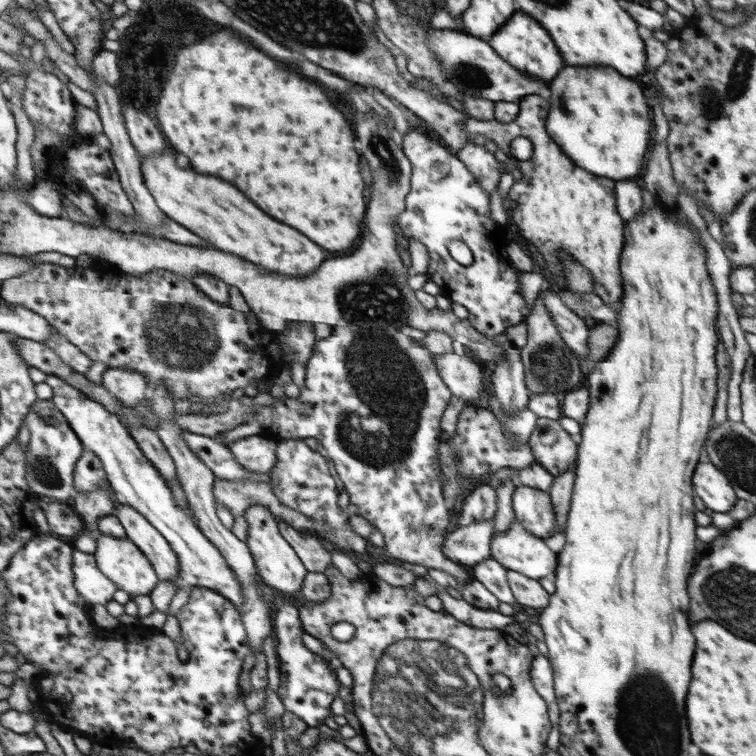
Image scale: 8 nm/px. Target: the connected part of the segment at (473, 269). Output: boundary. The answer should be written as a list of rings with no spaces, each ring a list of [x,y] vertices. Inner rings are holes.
[[[409,130],[403,136],[402,150],[411,163],[411,178],[406,208],[398,216],[400,232],[408,240],[411,237],[420,240],[428,249],[428,281],[440,287],[442,296],[466,308],[472,328],[494,341],[506,328],[524,323],[528,318],[528,308],[518,288],[520,269],[510,262],[507,252],[507,228],[496,226],[490,218],[488,193],[477,176],[436,136]],[[452,240],[462,240],[468,245],[473,252],[470,265],[458,263],[448,253],[446,246]]]

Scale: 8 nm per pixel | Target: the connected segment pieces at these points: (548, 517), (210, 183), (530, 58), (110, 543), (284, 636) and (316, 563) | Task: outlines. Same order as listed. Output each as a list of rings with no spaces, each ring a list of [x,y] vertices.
[[[518,485],[512,497],[515,519],[522,521],[524,527],[534,536],[548,538],[557,532],[557,510],[554,508],[549,491],[528,485]]]
[[[166,152],[162,156],[152,155],[146,161],[142,160],[142,172],[146,186],[168,217],[210,240],[224,252],[238,254],[246,260],[262,264],[272,272],[282,272],[296,278],[310,276],[314,272],[312,268],[318,268],[330,256],[306,234],[300,234],[296,228],[260,210],[260,206],[254,204],[234,184],[224,182],[216,176],[204,176],[194,170],[184,170],[178,164],[178,156],[174,152]]]
[[[516,12],[510,20],[510,24],[504,23],[488,43],[514,68],[518,68],[524,73],[528,72],[526,75],[531,78],[536,77],[537,80],[548,82],[564,68],[564,60],[560,58],[560,52],[556,50],[548,32],[536,20],[532,20],[530,16],[526,16],[522,12]]]
[[[106,533],[98,540],[96,558],[100,570],[107,574],[122,590],[126,590],[132,596],[152,595],[154,589],[160,584],[161,577],[153,561],[146,556],[141,545],[136,544],[129,537],[118,538]]]
[[[283,596],[276,598],[275,631],[278,639],[278,652],[281,662],[281,686],[279,695],[288,711],[303,719],[308,726],[318,727],[324,720],[333,717],[330,705],[338,697],[340,684],[336,680],[335,670],[324,661],[321,656],[310,652],[304,644],[307,631],[301,619],[300,605],[290,598]]]
[[[277,516],[282,534],[290,541],[290,544],[298,551],[302,560],[306,563],[310,572],[326,572],[331,564],[331,551],[328,545],[320,544],[315,534],[294,528],[283,517]]]

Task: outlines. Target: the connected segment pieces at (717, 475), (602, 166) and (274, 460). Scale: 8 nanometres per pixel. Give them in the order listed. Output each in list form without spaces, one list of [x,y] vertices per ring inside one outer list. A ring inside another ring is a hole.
[[[709,461],[698,464],[694,475],[694,488],[704,506],[713,512],[728,512],[738,500],[730,481]]]
[[[566,66],[566,72],[562,72],[562,76],[558,76],[558,80],[552,80],[550,84],[550,103],[552,108],[549,110],[549,116],[547,120],[548,132],[553,137],[561,149],[566,152],[570,158],[570,161],[574,162],[574,165],[585,169],[586,171],[594,172],[596,176],[606,176],[606,178],[612,178],[616,180],[632,180],[634,176],[638,178],[638,170],[642,168],[644,164],[644,156],[646,156],[646,150],[648,150],[648,140],[650,140],[650,108],[646,106],[646,98],[642,94],[642,88],[632,80],[632,78],[626,78],[622,74],[618,74],[614,68],[604,68],[604,66]]]
[[[257,435],[244,437],[231,446],[237,461],[250,472],[272,473],[277,467],[280,441],[272,437]]]

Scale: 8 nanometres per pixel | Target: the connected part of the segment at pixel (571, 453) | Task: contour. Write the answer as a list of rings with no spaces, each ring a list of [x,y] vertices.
[[[538,417],[529,444],[535,461],[554,477],[574,465],[577,459],[579,443],[556,420]]]

